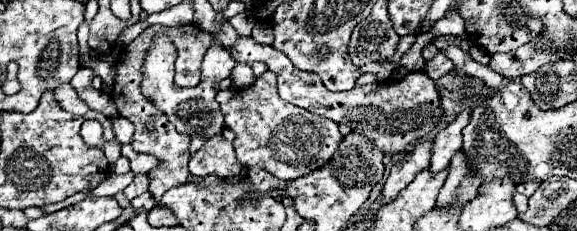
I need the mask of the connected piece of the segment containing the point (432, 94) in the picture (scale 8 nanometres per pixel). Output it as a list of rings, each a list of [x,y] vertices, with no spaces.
[[[241,36],[235,48],[229,52],[233,60],[239,62],[253,62],[253,60],[265,62],[269,70],[277,74],[279,96],[285,102],[301,106],[319,116],[325,116],[341,126],[347,126],[351,132],[363,134],[365,138],[369,138],[371,148],[381,150],[385,156],[393,156],[407,150],[411,144],[433,132],[443,118],[439,90],[423,70],[409,72],[399,80],[373,82],[365,86],[355,86],[353,90],[329,92],[317,74],[295,68],[285,54],[281,54],[273,46],[261,46],[253,38]]]

